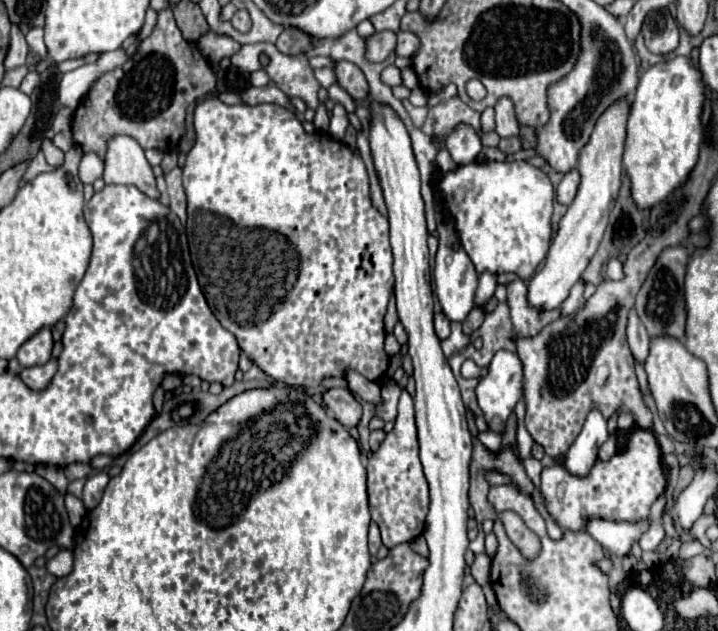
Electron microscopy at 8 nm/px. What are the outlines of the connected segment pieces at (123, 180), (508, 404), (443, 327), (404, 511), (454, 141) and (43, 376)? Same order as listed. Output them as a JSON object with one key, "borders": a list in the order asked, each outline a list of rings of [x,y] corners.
{"borders":[[[[113,136],[105,152],[105,184],[133,184],[149,198],[159,198],[155,176],[143,148],[129,136]]],[[[499,350],[491,364],[489,374],[481,378],[475,394],[477,404],[491,432],[503,432],[511,416],[523,384],[523,366],[517,354]]],[[[435,314],[435,334],[439,340],[449,338],[449,320],[443,314]]],[[[407,390],[399,398],[399,416],[393,430],[385,436],[379,450],[369,456],[367,462],[367,494],[373,522],[381,530],[383,544],[393,548],[401,542],[411,542],[421,536],[425,528],[425,516],[429,510],[429,486],[421,470],[417,428],[413,416],[413,400]]],[[[457,124],[447,136],[445,136],[445,146],[451,152],[453,160],[457,164],[467,164],[473,158],[477,158],[477,154],[481,152],[483,144],[479,134],[475,132],[473,126],[469,124]]],[[[49,360],[45,366],[31,366],[31,368],[23,368],[19,372],[21,380],[33,388],[33,390],[41,390],[49,384],[49,380],[53,378],[53,374],[57,372],[57,360]]]]}

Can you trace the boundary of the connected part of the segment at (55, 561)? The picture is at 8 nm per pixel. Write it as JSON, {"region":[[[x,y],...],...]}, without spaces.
{"region":[[[69,548],[59,550],[51,560],[47,560],[47,570],[57,578],[67,576],[73,570],[73,552]]]}

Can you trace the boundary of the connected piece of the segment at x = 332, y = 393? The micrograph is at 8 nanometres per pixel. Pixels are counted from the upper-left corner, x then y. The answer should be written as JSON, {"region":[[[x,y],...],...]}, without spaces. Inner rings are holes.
{"region":[[[329,388],[323,392],[323,402],[345,428],[357,426],[361,420],[361,404],[347,388]]]}

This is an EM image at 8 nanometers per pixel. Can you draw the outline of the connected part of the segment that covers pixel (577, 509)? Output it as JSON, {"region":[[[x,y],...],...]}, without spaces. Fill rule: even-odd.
{"region":[[[633,430],[627,440],[627,450],[615,454],[609,462],[597,460],[587,478],[575,478],[565,468],[543,468],[541,494],[551,518],[569,530],[581,530],[585,518],[601,516],[611,520],[639,520],[649,516],[655,498],[665,490],[667,478],[663,474],[661,450],[649,430]]]}

